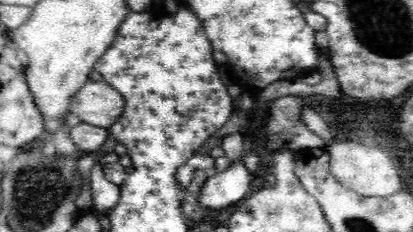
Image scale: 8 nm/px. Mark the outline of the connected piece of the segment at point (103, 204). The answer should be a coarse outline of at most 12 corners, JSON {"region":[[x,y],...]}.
{"region":[[102,163],[91,168],[92,206],[109,213],[121,195],[104,175]]}

